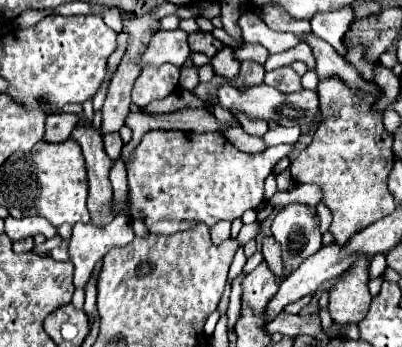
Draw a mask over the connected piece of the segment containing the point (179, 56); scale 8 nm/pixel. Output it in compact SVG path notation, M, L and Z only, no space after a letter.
M178 28L172 32L156 32L148 44L148 50L140 56L140 70L144 70L144 66L160 66L164 62L182 66L190 54L186 38L188 34Z

